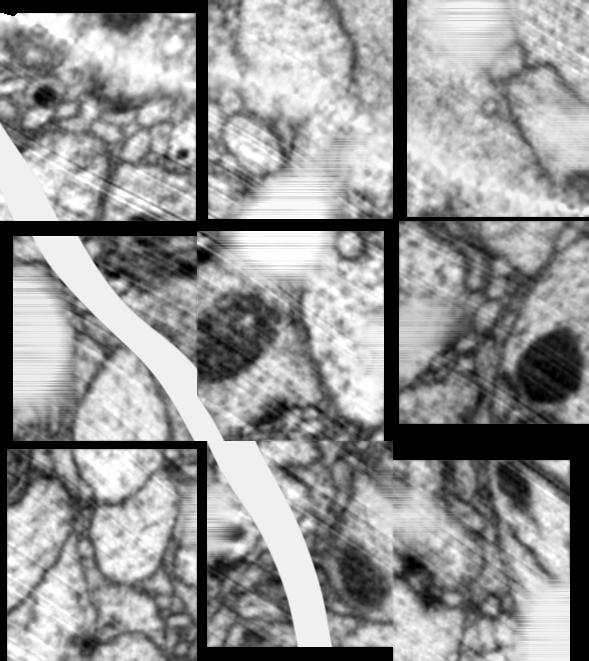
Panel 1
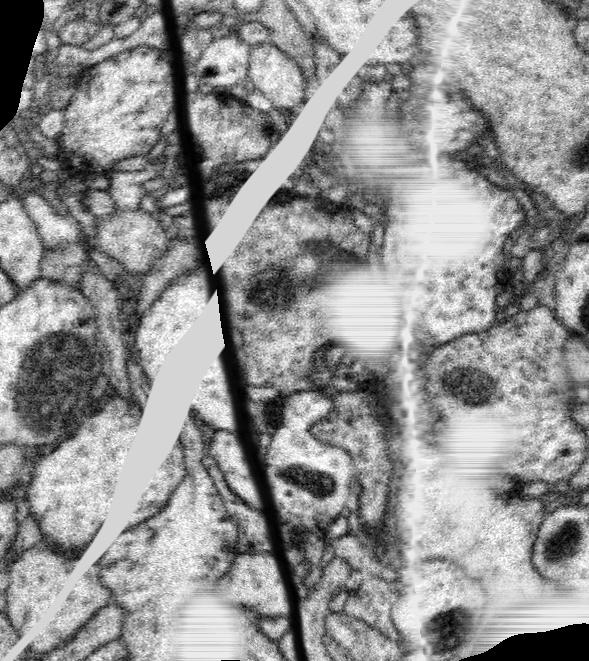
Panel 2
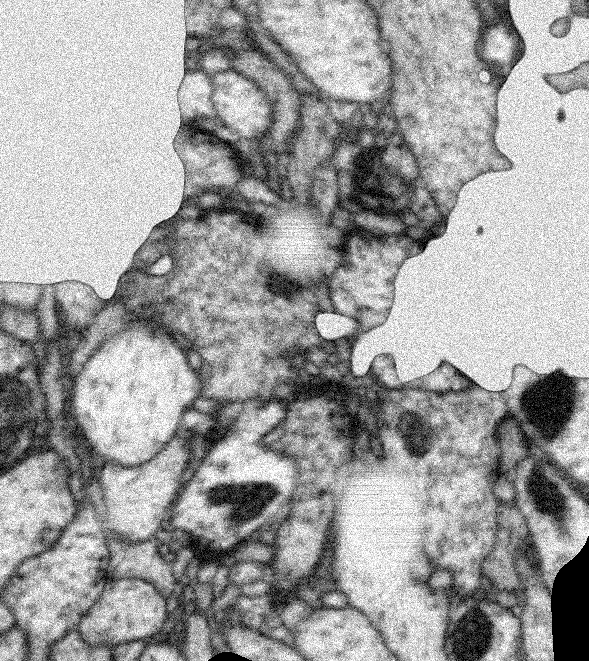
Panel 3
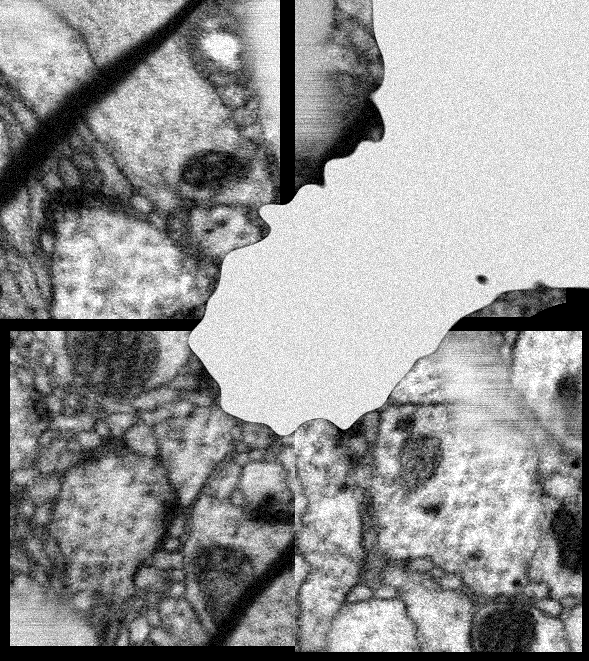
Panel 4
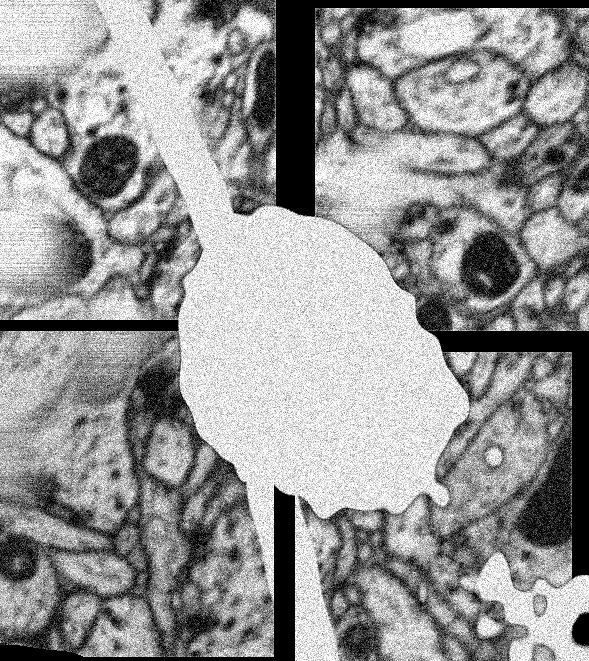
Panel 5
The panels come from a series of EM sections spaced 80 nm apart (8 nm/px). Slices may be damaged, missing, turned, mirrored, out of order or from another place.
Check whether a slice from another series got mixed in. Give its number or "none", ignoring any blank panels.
5

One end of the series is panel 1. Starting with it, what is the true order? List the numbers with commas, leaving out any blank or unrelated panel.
1, 2, 3, 4

